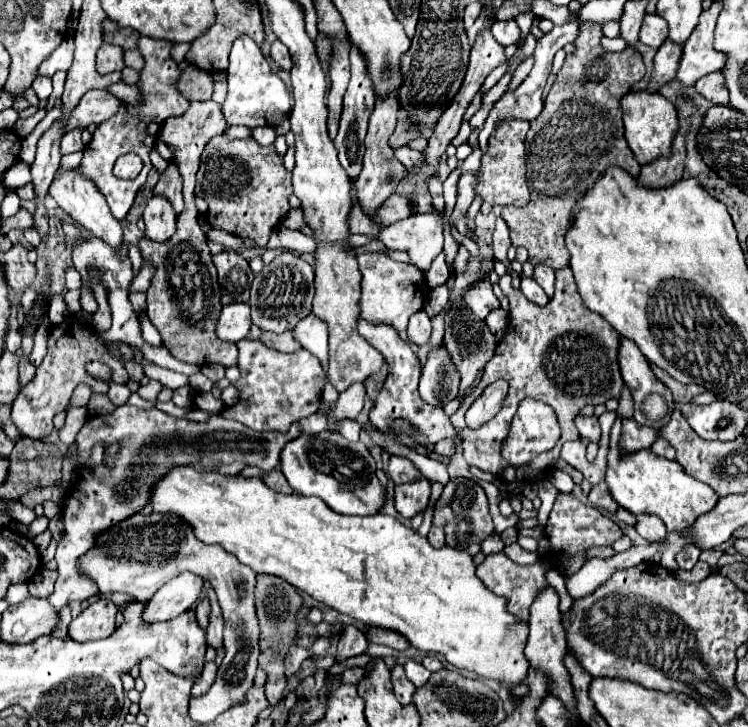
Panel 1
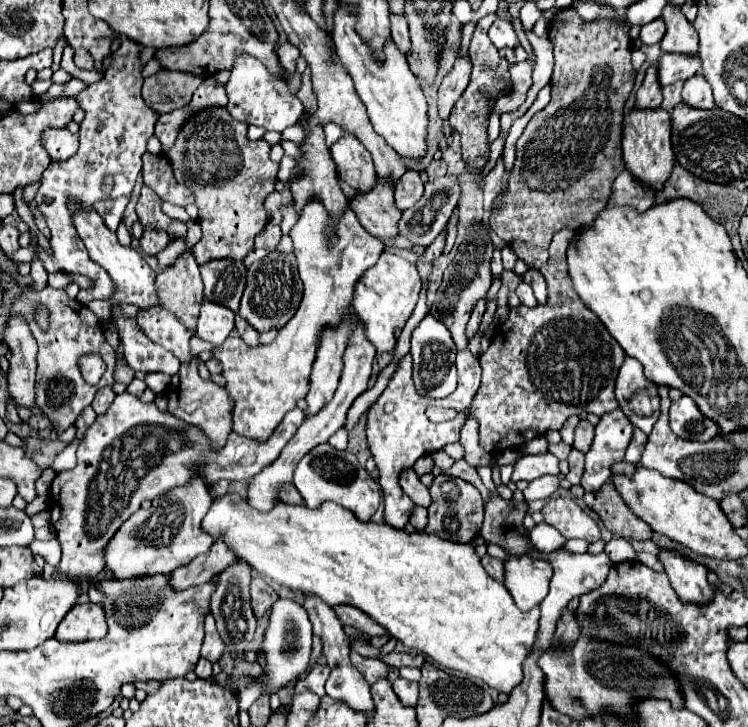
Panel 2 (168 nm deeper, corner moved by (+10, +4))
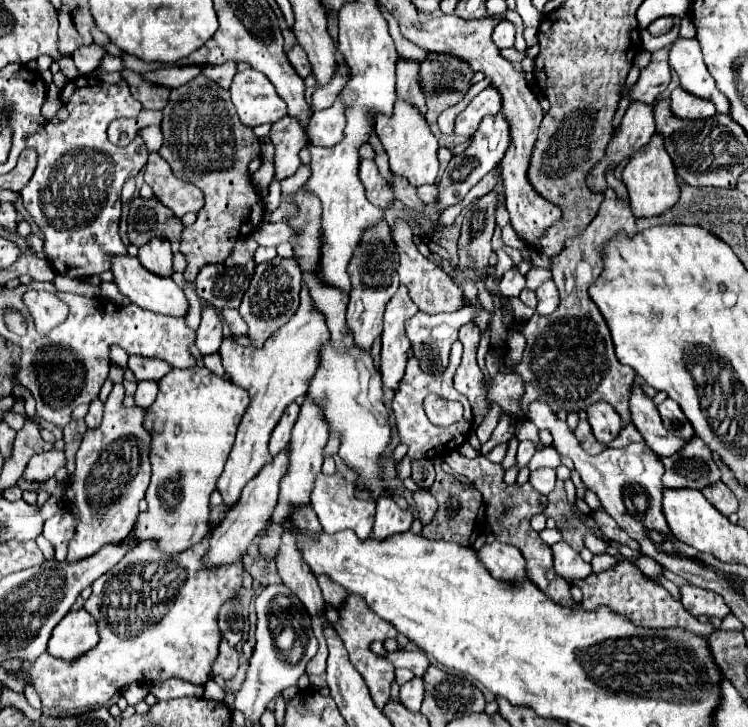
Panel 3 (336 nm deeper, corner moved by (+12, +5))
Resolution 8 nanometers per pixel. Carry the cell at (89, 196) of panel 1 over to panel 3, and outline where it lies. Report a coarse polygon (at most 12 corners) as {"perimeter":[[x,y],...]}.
{"perimeter":[[138,258],[112,260],[120,292],[144,310],[186,316],[188,298],[172,278]]}

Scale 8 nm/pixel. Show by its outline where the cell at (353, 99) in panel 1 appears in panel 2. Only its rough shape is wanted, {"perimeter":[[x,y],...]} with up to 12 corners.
{"perimeter":[[344,129],[330,147],[338,175],[358,191],[374,185],[370,151]]}

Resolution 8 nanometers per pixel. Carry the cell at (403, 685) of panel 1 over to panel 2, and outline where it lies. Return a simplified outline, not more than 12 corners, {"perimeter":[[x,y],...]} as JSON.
{"perimeter":[[402,677],[394,681],[394,693],[404,705],[416,705],[418,683]]}

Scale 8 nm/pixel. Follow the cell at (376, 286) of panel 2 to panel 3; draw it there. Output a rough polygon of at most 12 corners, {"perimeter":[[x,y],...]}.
{"perimeter":[[404,286],[386,306],[382,380],[398,390],[410,342],[404,322],[418,312]]}

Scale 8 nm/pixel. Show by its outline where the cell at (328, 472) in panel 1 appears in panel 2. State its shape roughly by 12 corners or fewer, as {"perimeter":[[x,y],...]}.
{"perimeter":[[330,443],[298,461],[292,483],[308,507],[334,501],[368,521],[380,487]]}

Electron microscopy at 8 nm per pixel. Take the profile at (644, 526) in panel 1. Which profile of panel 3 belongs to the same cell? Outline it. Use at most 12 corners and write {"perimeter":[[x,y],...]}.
{"perimeter":[[682,586],[682,606],[696,618],[730,614],[724,598]]}

